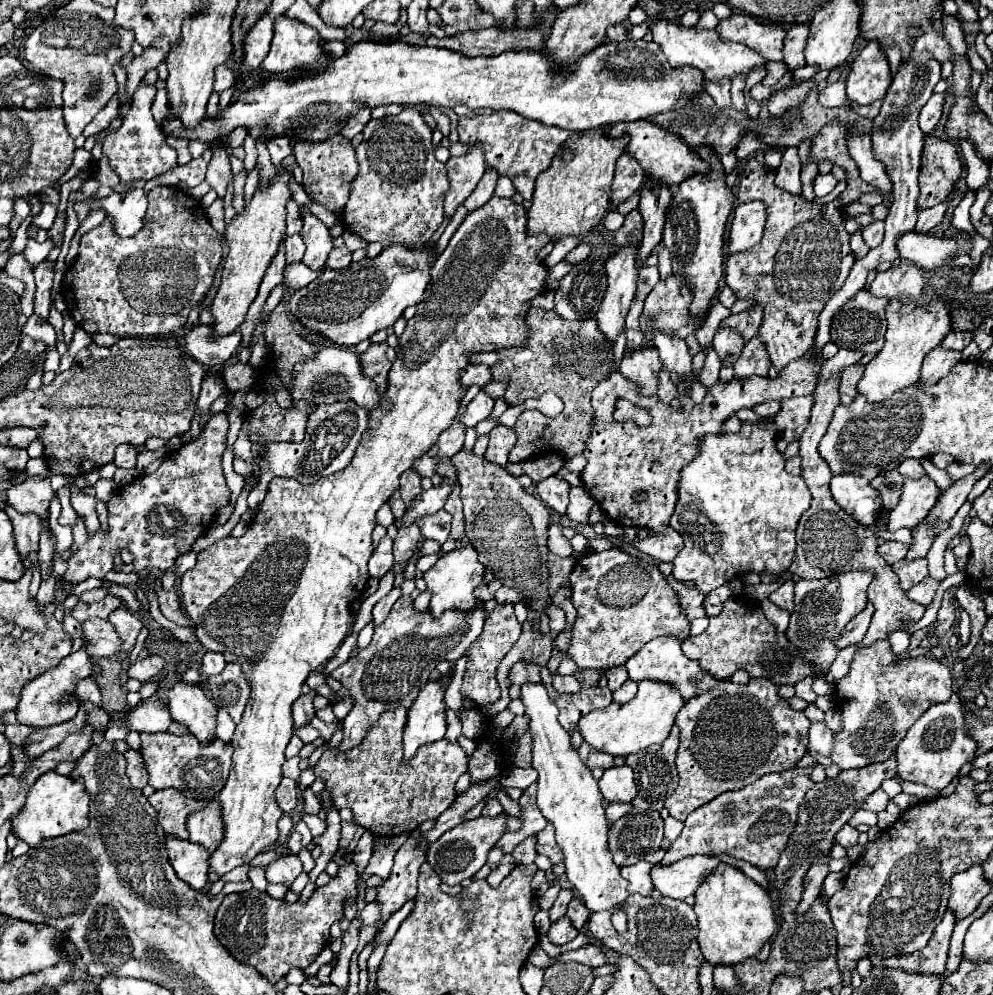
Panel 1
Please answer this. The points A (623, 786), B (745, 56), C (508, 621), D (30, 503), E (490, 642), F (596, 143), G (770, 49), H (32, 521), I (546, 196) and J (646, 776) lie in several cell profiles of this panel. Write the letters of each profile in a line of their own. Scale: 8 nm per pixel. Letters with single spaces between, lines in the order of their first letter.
A
B
C E
D
F I
G
H
J

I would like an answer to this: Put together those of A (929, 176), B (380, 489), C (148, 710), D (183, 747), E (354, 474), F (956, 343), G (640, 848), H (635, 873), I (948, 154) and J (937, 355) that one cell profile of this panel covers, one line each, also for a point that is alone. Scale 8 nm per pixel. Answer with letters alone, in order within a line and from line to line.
A I
B E
C
D
F
G
H
J

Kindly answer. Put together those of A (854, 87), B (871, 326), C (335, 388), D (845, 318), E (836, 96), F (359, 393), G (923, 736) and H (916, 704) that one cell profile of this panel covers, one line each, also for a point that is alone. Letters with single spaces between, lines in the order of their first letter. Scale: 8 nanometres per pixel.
A
B D
C F
E
G
H

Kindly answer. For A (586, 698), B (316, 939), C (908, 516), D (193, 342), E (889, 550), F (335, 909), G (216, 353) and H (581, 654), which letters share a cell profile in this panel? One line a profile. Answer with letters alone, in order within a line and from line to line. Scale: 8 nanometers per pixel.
A
B F
C
D G
E
H

